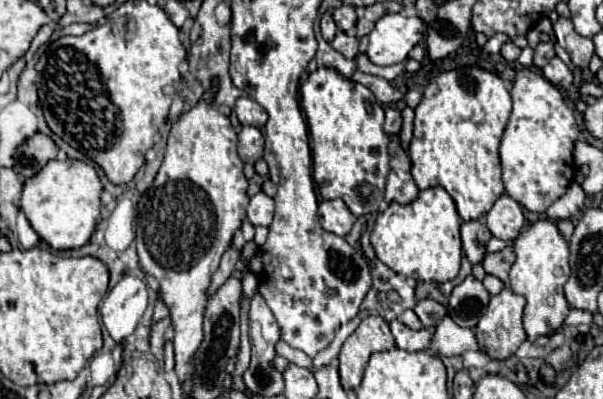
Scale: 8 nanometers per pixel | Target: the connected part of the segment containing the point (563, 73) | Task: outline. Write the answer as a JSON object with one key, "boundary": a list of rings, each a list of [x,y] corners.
{"boundary":[[[554,57],[552,61],[548,61],[548,65],[542,69],[542,73],[544,73],[544,77],[552,83],[552,85],[556,85],[556,87],[570,87],[572,85],[572,73],[570,73],[570,69],[562,63],[562,59],[560,57]]]}

